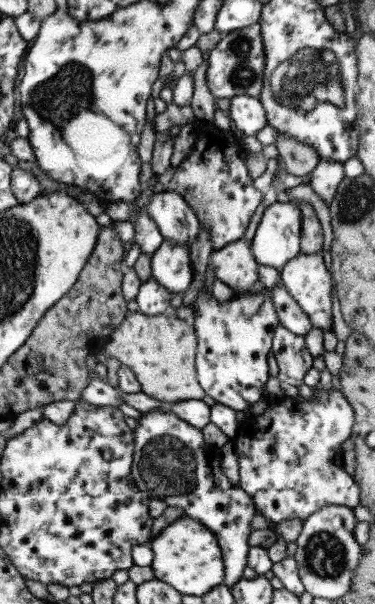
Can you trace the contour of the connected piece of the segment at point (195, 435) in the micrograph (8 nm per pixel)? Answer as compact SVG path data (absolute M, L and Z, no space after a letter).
M153 410L145 413L138 420L136 426L136 449L132 466L131 479L137 482L141 491L145 491L151 499L159 498L167 502L168 506L177 506L185 510L185 515L193 517L204 523L217 535L225 559L225 585L233 588L233 585L244 577L248 566L248 555L252 548L249 544L249 536L254 531L251 528L253 518L258 515L257 505L253 497L243 489L241 484L231 484L227 474L221 470L221 447L210 445L204 437L204 431L181 419L179 415L170 410Z

